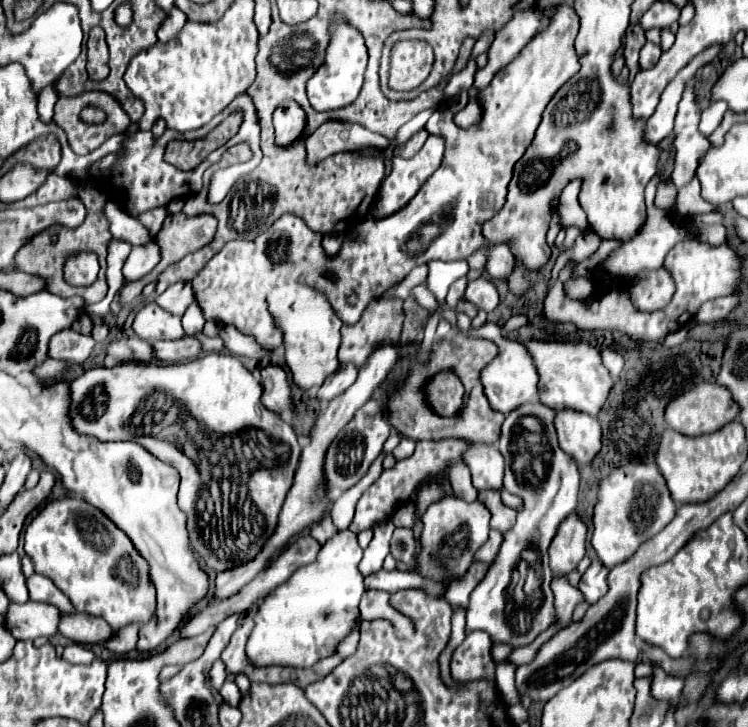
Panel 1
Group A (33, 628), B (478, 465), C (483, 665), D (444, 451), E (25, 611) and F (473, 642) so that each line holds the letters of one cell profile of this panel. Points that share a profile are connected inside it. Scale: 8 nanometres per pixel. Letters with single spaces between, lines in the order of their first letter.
A E
B
C F
D

